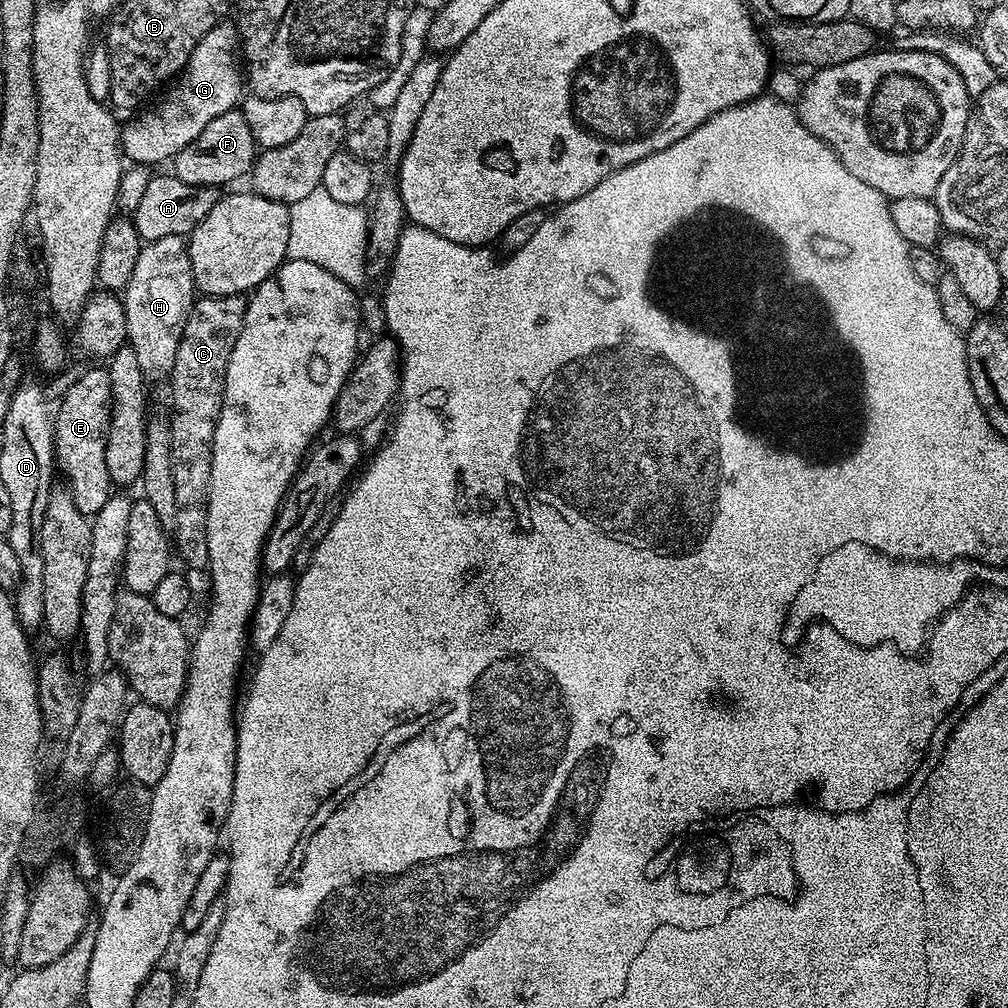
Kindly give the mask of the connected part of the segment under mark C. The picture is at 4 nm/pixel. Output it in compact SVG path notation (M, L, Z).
M206 296L193 299L178 342L178 354L170 373L172 380L172 424L167 425L172 439L174 495L178 501L178 522L174 533L174 552L192 568L208 567L208 491L212 481L214 430L224 405L224 379L242 322L247 299L238 296Z

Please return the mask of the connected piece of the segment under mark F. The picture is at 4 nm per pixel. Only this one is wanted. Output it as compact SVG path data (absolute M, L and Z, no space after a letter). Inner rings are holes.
M233 110L226 114L218 114L190 146L186 146L171 161L170 167L174 175L182 182L194 188L216 188L220 184L228 184L240 175L251 173L256 163L258 145L250 126L246 122L243 111Z

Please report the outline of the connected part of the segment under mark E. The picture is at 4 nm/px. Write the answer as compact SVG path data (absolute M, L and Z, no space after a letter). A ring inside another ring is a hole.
M103 367L84 372L64 392L60 409L54 412L54 460L64 471L68 493L83 516L96 516L114 495L110 472L106 470L106 434L112 413L110 378Z

